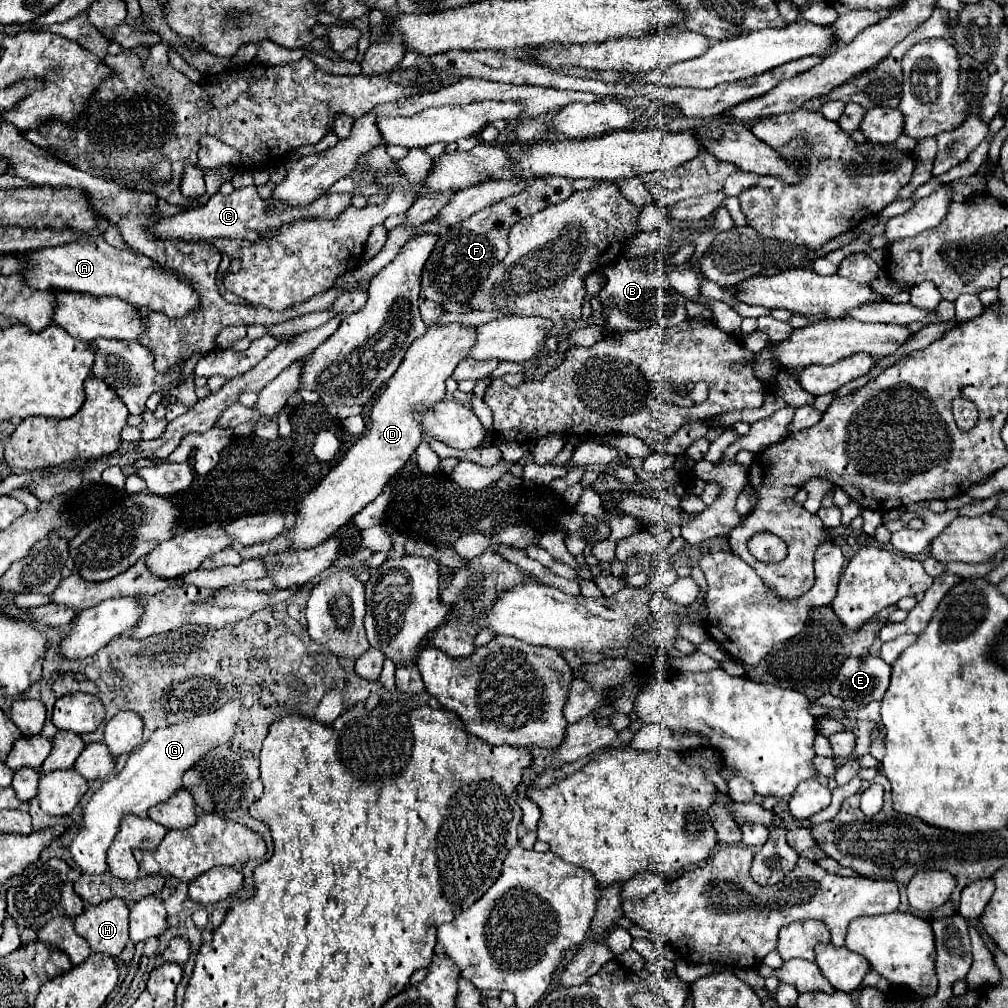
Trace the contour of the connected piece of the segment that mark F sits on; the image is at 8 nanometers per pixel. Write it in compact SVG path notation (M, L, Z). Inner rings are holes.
M538 178L524 190L524 194L518 194L516 198L506 198L504 202L498 202L496 206L490 206L488 210L480 210L466 218L464 222L450 226L440 240L436 242L426 268L422 270L422 288L420 298L434 300L438 304L442 302L460 302L464 304L474 290L488 278L494 264L498 264L508 254L508 232L514 222L520 222L528 214L536 214L552 204L564 202L574 192L572 182L566 178Z

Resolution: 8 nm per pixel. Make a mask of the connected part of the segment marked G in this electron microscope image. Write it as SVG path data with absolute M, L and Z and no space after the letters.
M228 700L224 706L210 710L206 714L198 714L194 718L176 722L166 728L158 728L146 744L134 750L116 776L108 778L100 790L90 798L84 806L84 824L78 836L70 846L70 854L74 862L80 866L82 874L104 874L106 872L106 852L110 842L114 840L120 820L128 814L136 814L140 818L148 816L152 806L164 804L172 794L182 788L182 776L212 748L226 744L234 736L234 728L240 720L242 702Z

